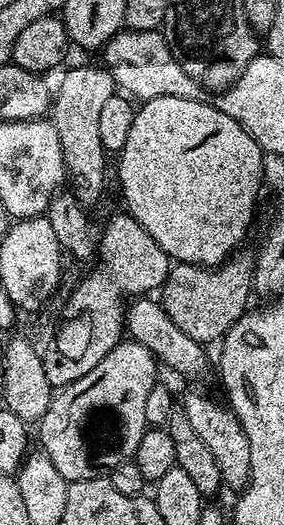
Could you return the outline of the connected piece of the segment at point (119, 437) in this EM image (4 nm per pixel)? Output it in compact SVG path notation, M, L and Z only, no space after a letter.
M123 339L119 341L88 375L73 381L71 385L59 388L50 398L48 411L44 411L41 421L37 422L38 437L42 440L41 452L52 459L52 467L60 471L60 475L68 483L106 477L116 463L133 458L136 447L140 447L140 439L148 428L144 415L144 406L148 400L148 391L159 380L159 362L154 354L148 351L139 341Z

